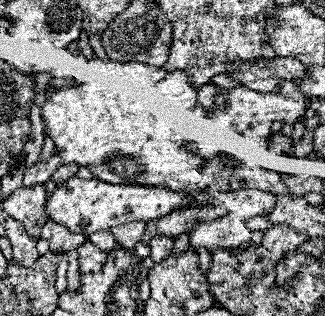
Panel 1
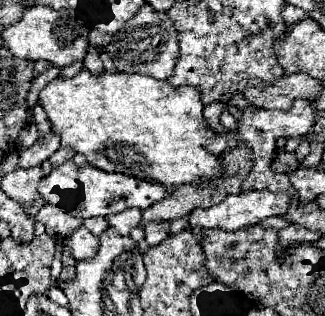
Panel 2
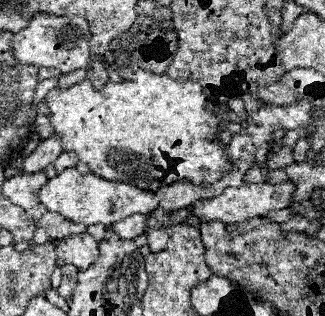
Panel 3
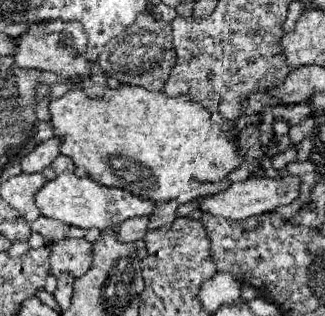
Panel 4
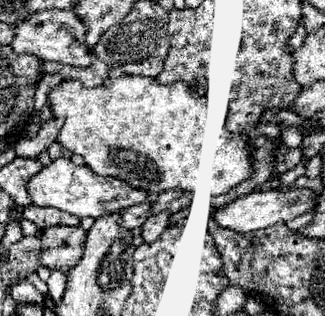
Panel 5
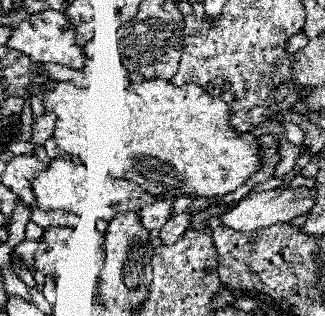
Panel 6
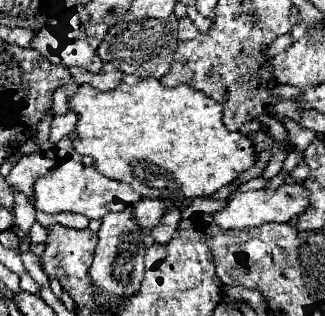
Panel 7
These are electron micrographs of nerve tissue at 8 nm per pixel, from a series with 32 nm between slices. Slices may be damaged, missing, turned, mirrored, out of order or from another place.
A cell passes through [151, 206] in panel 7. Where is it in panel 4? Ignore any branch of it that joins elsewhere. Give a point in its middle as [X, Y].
[132, 230]

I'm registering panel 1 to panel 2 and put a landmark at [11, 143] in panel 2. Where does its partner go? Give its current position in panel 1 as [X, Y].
[17, 158]

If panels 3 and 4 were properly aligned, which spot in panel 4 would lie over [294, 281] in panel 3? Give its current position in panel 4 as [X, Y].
[298, 277]

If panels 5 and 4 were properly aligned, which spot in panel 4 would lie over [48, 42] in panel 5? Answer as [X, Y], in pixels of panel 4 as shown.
[54, 55]

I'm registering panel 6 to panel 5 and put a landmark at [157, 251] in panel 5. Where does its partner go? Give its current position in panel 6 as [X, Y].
[174, 254]

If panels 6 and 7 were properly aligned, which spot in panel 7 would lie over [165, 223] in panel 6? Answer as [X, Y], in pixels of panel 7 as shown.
[155, 222]

